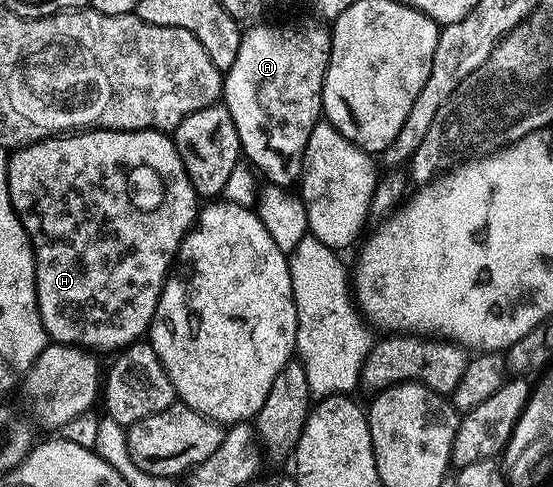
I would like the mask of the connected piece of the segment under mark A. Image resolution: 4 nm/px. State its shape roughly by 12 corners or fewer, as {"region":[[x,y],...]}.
{"region":[[250,27],[223,74],[242,155],[302,177],[331,34]]}

